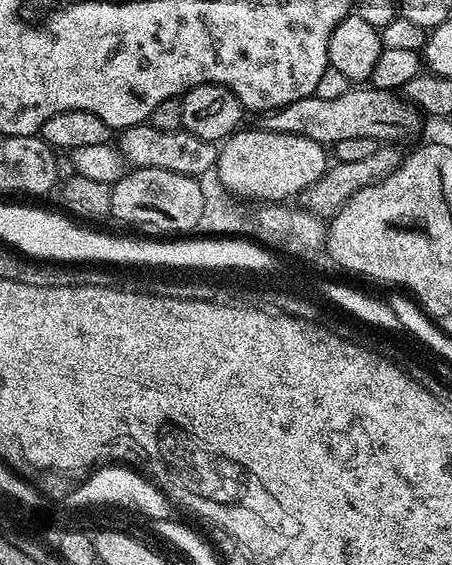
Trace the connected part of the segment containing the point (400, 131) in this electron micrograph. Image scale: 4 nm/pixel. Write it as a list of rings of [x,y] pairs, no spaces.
[[[353,86],[338,98],[317,98],[313,95],[309,98],[301,98],[297,102],[289,102],[289,106],[284,108],[274,108],[272,112],[262,117],[261,124],[269,132],[297,134],[301,138],[309,138],[324,146],[333,146],[345,138],[373,138],[377,142],[407,140],[418,130],[419,119],[421,119],[419,109],[414,104],[407,103],[400,95],[370,86]]]

